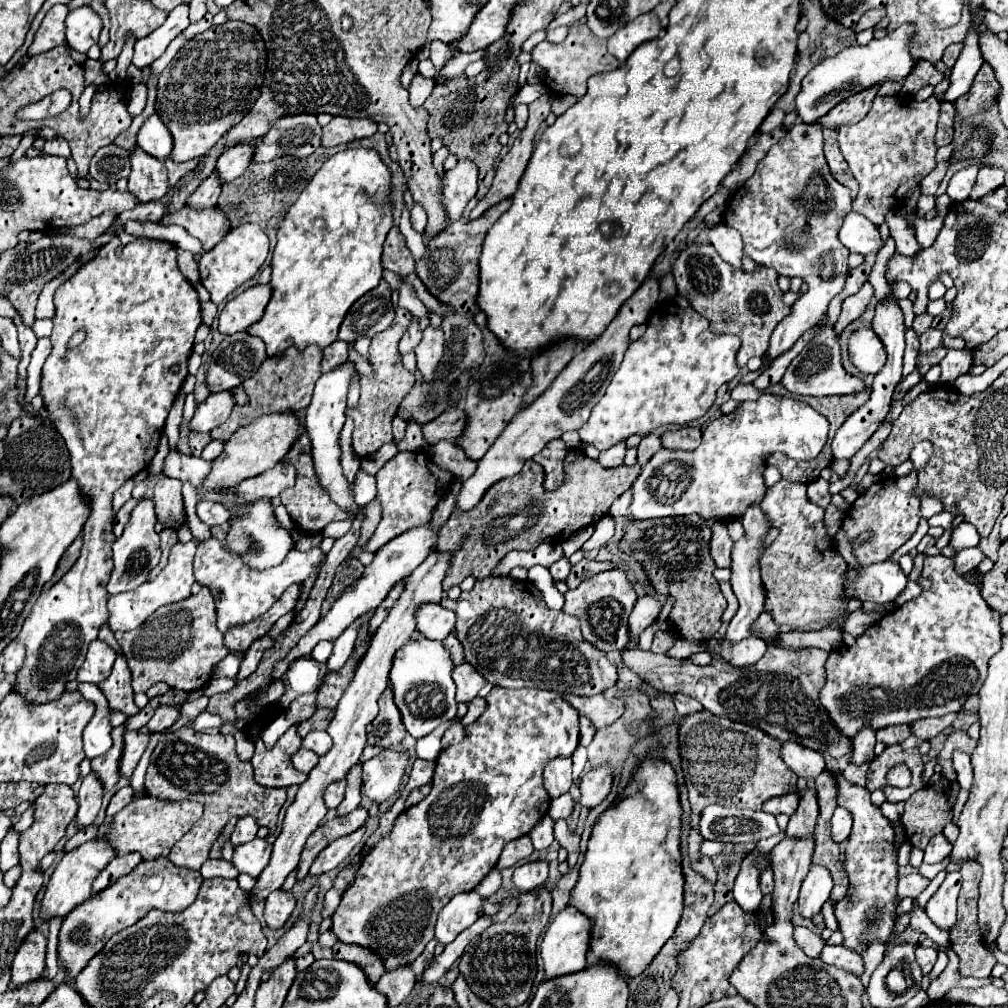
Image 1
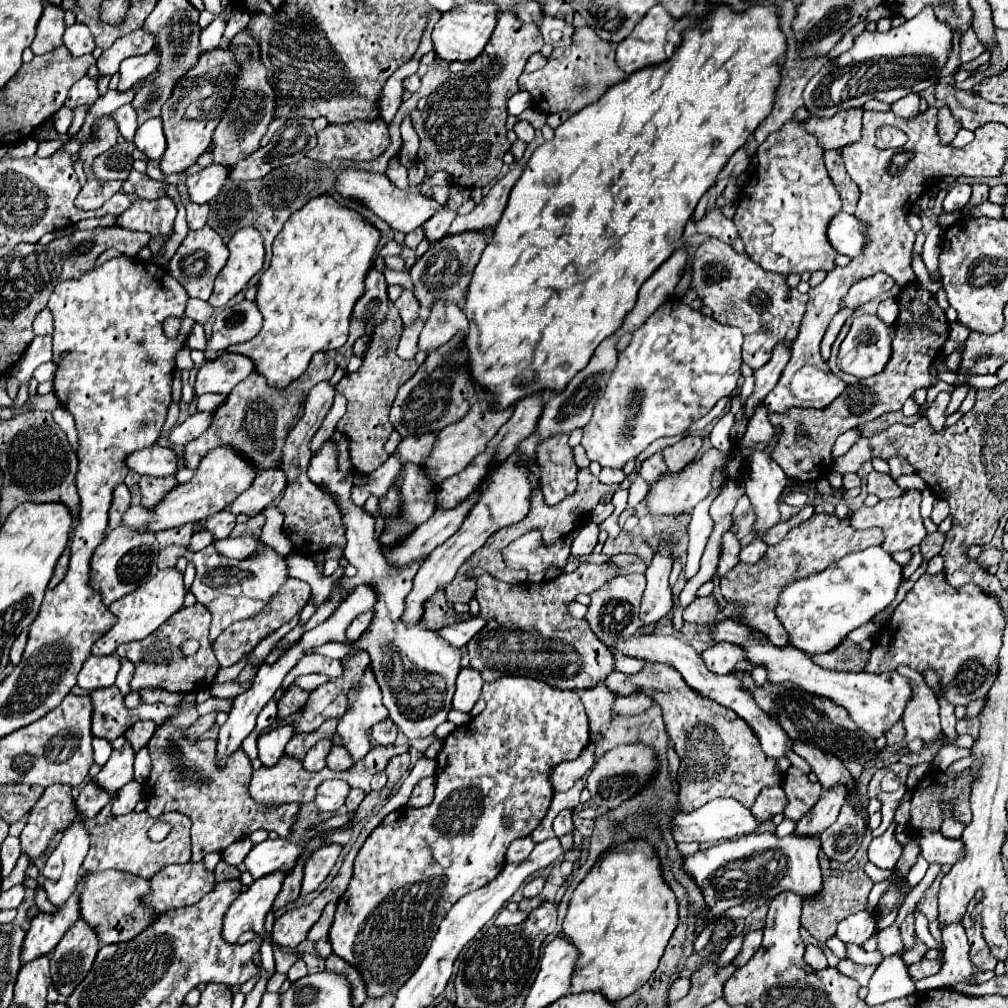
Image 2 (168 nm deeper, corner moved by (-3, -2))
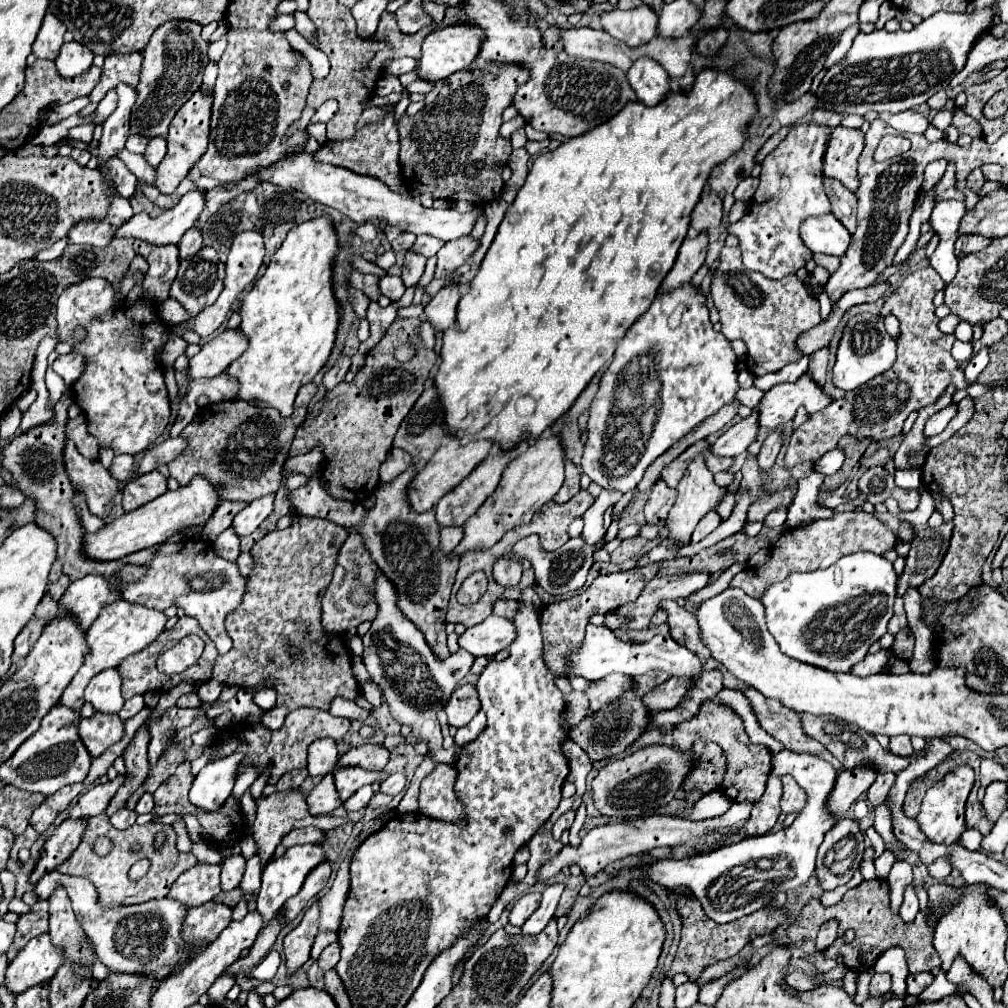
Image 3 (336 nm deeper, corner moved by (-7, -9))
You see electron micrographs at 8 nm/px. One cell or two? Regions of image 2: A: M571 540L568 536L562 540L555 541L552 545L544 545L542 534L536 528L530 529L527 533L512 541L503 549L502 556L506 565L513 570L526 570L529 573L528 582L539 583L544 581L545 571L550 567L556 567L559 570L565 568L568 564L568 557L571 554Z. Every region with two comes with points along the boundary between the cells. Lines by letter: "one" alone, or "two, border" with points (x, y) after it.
A: one

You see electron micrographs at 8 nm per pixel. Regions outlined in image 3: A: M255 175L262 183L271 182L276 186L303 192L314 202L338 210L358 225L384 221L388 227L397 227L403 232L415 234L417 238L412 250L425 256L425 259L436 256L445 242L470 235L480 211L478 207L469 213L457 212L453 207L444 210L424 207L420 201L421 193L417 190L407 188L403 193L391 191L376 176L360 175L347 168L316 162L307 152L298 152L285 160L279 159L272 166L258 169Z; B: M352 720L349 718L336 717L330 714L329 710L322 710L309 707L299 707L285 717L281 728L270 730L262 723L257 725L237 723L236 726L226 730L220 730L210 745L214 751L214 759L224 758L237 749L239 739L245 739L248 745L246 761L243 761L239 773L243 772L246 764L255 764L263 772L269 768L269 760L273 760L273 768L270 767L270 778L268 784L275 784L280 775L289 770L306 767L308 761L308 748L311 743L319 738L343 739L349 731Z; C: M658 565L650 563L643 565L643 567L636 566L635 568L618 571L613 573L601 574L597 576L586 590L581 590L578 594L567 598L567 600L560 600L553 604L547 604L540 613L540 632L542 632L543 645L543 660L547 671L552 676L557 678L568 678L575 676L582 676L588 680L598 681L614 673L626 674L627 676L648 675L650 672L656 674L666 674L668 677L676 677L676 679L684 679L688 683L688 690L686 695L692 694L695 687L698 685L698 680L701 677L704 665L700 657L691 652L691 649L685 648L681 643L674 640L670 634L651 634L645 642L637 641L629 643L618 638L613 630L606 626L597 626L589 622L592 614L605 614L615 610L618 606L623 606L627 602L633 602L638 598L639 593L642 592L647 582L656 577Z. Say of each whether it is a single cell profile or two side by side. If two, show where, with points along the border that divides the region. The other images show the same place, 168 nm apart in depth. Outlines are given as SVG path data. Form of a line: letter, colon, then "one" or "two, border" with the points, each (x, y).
A: two, border (416, 236), (426, 233), (439, 237), (444, 242)
B: one
C: two, border (588, 621), (583, 640), (566, 658), (565, 669), (569, 675)

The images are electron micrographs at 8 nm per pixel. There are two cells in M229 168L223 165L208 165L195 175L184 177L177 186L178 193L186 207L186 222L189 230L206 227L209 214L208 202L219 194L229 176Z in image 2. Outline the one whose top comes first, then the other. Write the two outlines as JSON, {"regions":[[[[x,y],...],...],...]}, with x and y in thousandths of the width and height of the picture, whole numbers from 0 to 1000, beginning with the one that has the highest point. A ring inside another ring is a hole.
{"regions":[[[[206,164],[193,174],[183,176],[188,199],[194,203],[202,203],[212,198],[227,175],[227,167],[221,164]]],[[[182,179],[175,188],[178,189],[177,191],[179,192],[181,200],[186,207],[185,220],[186,225],[188,225],[187,227],[193,229],[200,227],[200,225],[204,225],[205,215],[207,212],[207,203],[194,203],[190,201],[190,199],[188,199],[186,187]]]]}

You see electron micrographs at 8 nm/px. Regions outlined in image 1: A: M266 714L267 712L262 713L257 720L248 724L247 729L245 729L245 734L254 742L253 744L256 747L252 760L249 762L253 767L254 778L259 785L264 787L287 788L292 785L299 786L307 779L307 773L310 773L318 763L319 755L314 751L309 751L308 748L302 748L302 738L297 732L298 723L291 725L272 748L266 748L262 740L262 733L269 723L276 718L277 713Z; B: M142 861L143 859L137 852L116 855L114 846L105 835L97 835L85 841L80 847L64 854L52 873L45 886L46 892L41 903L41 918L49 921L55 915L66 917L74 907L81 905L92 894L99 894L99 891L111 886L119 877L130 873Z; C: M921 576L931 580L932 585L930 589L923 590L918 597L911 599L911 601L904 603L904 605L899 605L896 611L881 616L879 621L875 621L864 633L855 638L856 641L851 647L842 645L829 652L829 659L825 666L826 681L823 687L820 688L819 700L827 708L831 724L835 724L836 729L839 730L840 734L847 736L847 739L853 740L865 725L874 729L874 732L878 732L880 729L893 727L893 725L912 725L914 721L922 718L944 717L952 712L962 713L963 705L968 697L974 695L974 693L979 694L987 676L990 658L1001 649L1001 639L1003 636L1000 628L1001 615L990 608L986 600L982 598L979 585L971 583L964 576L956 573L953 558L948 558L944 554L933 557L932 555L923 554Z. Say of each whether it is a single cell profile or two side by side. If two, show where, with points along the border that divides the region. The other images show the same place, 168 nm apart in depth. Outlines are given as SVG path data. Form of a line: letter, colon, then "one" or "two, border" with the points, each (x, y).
A: two, border (301, 748), (291, 756), (290, 762), (294, 767), (306, 774)
B: two, border (115, 854), (91, 884), (91, 891), (93, 893)
C: one

